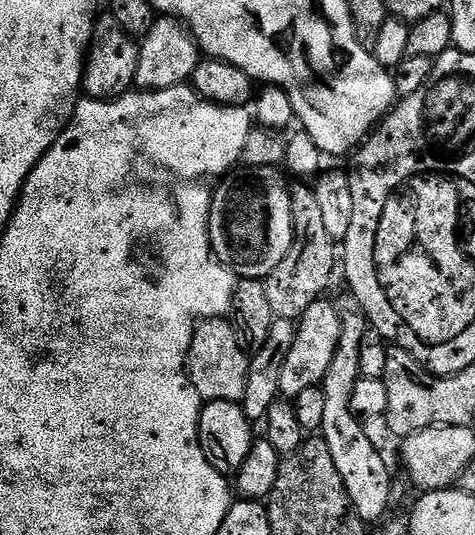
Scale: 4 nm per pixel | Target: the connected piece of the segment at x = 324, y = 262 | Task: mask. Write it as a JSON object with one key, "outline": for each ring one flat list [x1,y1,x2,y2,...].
{"outline":[[292,185,291,203,295,221,293,244,289,252,285,252,285,260,281,260,277,268,273,268,265,283,274,317,298,320,305,308,320,301,321,296,326,295,323,293,330,288,331,277,337,274,337,243,331,239,321,220,317,196,310,185]]}

